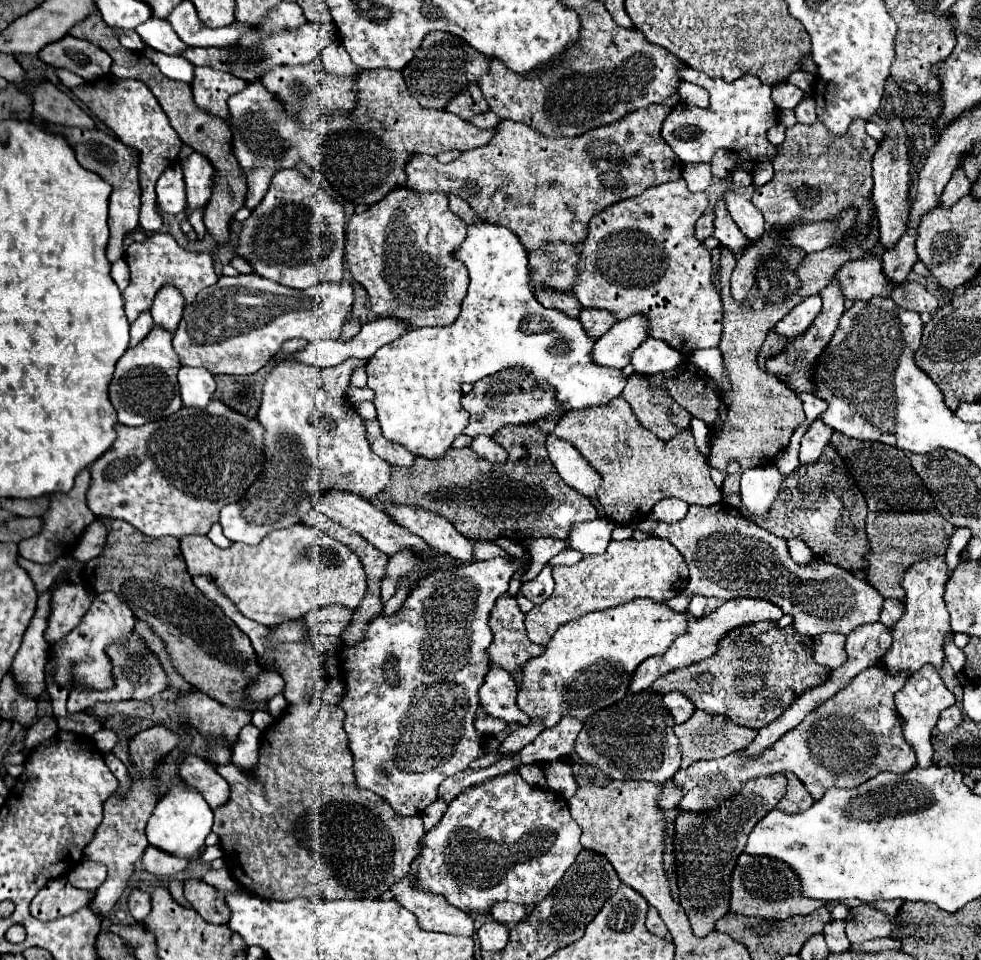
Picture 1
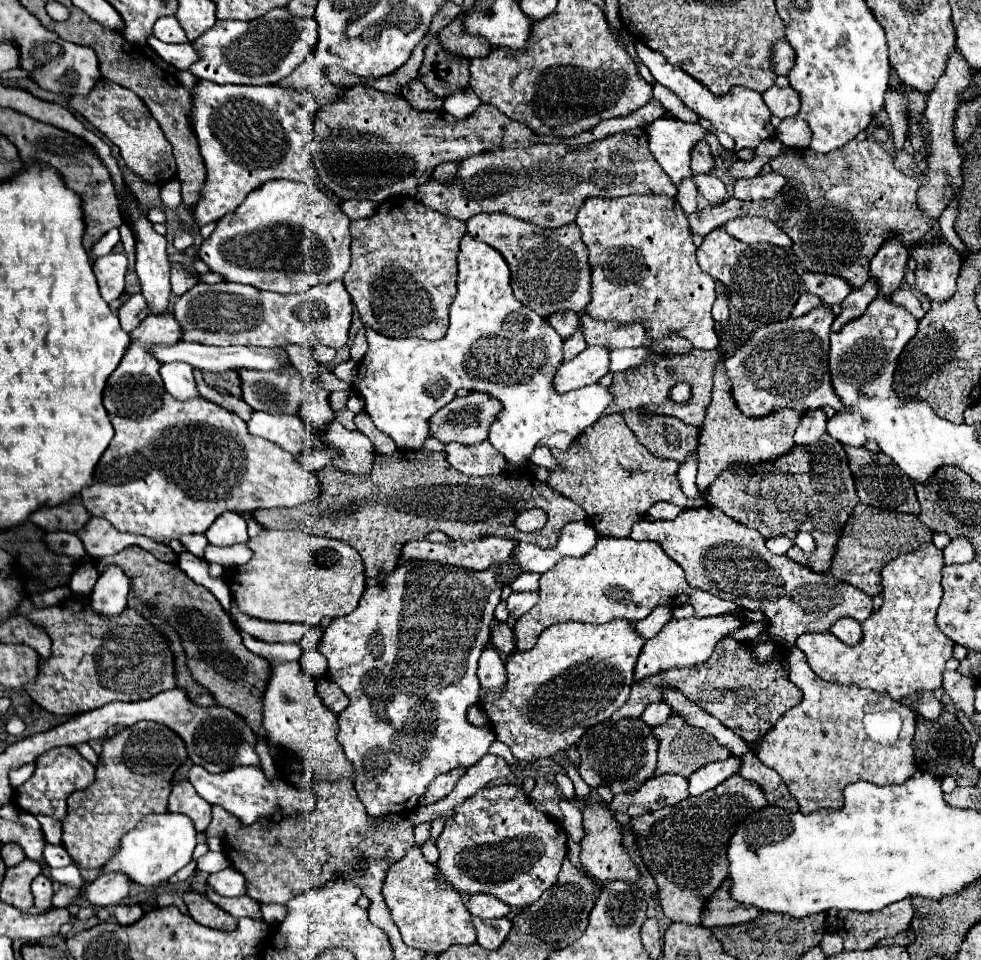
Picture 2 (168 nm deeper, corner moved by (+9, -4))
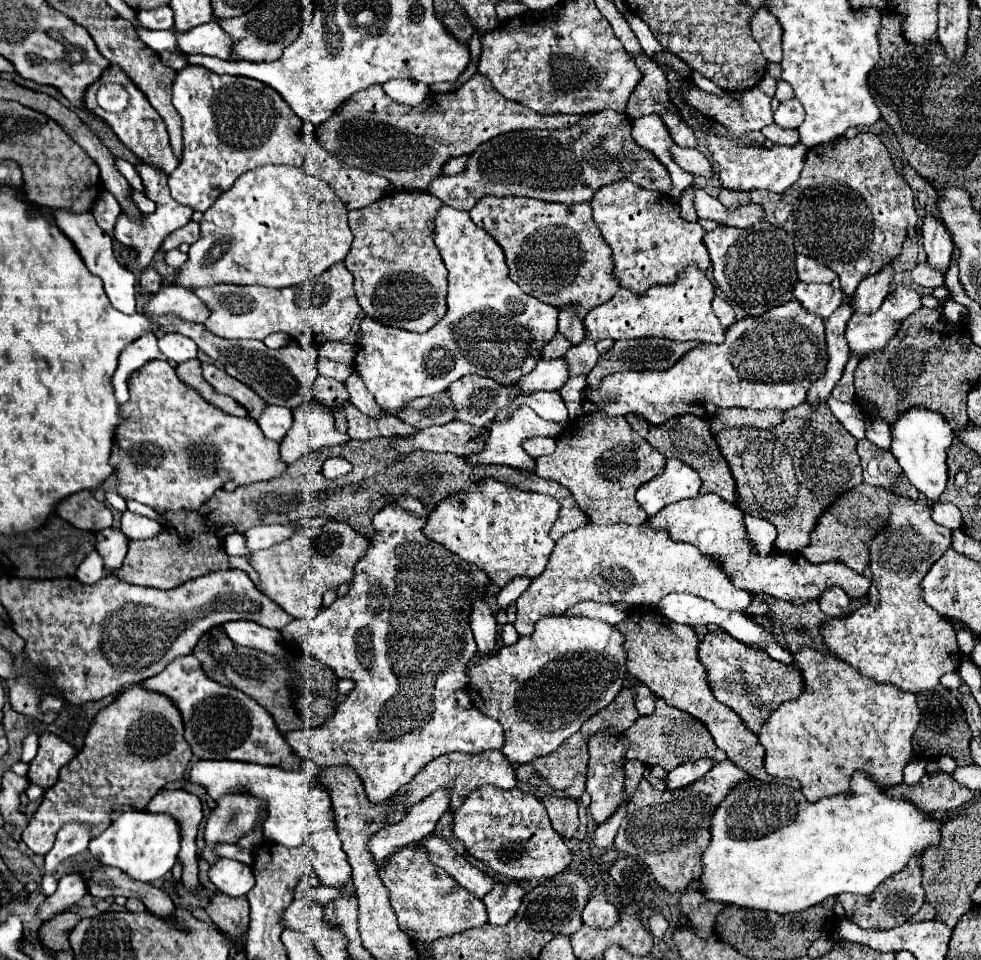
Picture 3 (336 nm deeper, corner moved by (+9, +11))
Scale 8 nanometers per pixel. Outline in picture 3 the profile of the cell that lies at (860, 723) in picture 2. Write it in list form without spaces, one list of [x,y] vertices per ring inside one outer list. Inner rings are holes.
[[[803,647],[793,655],[801,667],[805,693],[797,701],[787,701],[777,711],[771,713],[767,725],[759,733],[759,741],[765,747],[765,769],[773,777],[793,777],[799,779],[801,791],[809,801],[819,801],[821,797],[845,795],[849,793],[849,781],[855,771],[867,773],[879,787],[895,787],[903,783],[903,767],[911,761],[911,737],[919,723],[919,707],[915,695],[901,691],[897,685],[877,683],[849,663],[833,661],[833,657],[821,657],[821,653]]]

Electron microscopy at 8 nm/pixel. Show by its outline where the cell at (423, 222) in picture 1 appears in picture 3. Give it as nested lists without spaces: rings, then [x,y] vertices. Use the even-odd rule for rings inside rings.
[[[395,189],[369,207],[349,211],[353,245],[345,257],[345,265],[355,277],[355,293],[363,313],[373,321],[413,333],[425,333],[447,313],[447,269],[441,261],[439,249],[433,245],[433,213],[437,213],[437,205],[441,205],[441,201],[431,193]]]

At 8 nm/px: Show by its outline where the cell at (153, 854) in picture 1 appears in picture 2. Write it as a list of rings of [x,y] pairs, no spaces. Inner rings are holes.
[[[111,872],[99,876],[85,888],[85,898],[97,906],[113,906],[129,896],[133,880],[121,872]]]

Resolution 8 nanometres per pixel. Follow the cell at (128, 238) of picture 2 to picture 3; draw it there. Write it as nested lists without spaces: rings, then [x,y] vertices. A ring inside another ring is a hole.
[[[103,189],[101,197],[95,201],[91,213],[95,215],[97,225],[99,225],[105,233],[111,233],[111,231],[113,231],[113,225],[117,223],[117,213],[121,213],[121,205],[119,205],[119,201],[113,197],[111,191]]]

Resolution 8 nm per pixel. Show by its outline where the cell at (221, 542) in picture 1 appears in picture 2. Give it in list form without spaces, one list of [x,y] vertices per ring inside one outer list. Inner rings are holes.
[[[207,544],[203,556],[207,562],[217,562],[221,566],[237,566],[237,564],[247,564],[251,560],[251,552],[247,544],[235,544],[235,546],[225,546],[225,548]]]

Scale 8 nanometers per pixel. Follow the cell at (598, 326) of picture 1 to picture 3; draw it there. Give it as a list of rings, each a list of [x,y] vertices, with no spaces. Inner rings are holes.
[[[559,333],[553,337],[553,341],[549,341],[545,347],[543,347],[543,353],[541,353],[541,359],[559,359],[567,353],[569,349],[569,341],[565,341],[565,337],[561,337]]]

